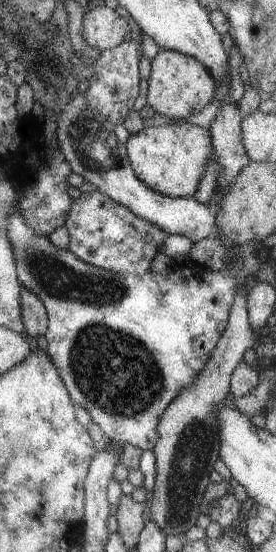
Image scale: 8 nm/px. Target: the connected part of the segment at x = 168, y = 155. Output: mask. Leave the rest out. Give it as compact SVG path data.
M183 121L175 125L144 126L139 133L131 135L125 145L137 179L153 191L174 198L193 198L205 173L207 159L213 155L210 129Z

